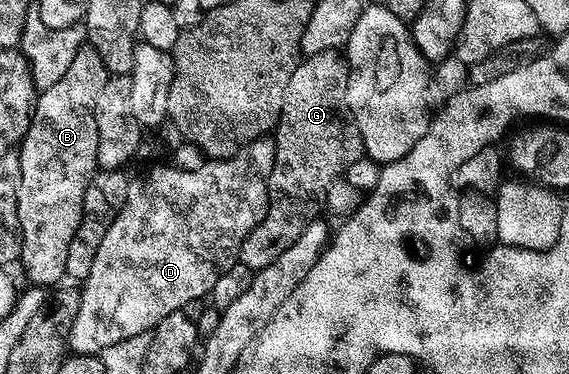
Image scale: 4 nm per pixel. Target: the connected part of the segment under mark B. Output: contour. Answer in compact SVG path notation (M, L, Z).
M79 48L65 75L38 93L31 125L23 143L18 145L21 162L21 186L17 186L18 263L23 264L23 272L32 285L55 286L67 275L65 261L69 242L73 242L73 234L77 234L77 226L81 226L85 190L89 190L99 168L95 100L100 97L108 75L105 62L101 62L101 54L95 48Z

